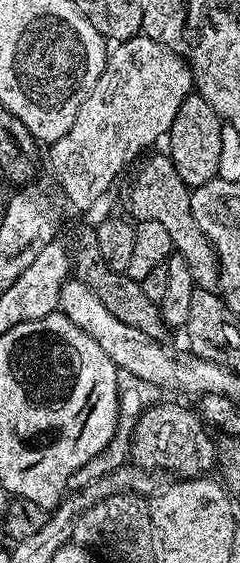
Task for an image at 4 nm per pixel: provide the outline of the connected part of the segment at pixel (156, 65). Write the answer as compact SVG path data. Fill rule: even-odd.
M145 35L129 37L127 41L119 41L109 50L106 66L96 79L96 87L80 103L80 111L76 111L76 119L72 119L72 127L68 127L68 135L60 135L49 146L50 154L45 154L44 165L50 168L58 189L78 209L90 209L110 189L110 184L117 179L122 167L129 163L141 149L169 134L172 119L176 119L176 111L180 111L180 103L189 97L194 87L192 71L188 62L176 55L164 43L156 43L156 39Z

